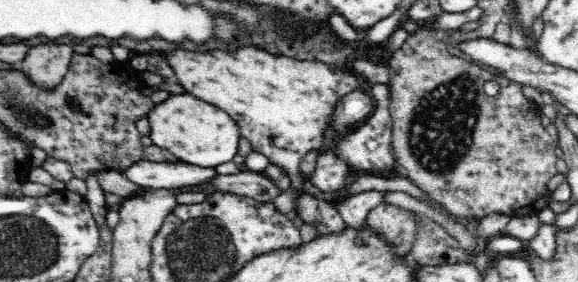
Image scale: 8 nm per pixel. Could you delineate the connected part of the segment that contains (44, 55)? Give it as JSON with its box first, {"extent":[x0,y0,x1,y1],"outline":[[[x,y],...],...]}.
{"extent":[19,43,74,88],"outline":[[[66,43],[30,46],[19,67],[40,87],[52,88],[66,76],[74,50]]]}

